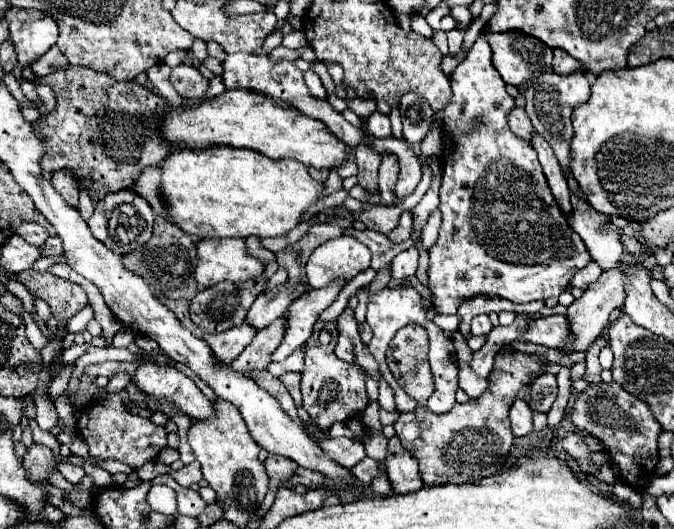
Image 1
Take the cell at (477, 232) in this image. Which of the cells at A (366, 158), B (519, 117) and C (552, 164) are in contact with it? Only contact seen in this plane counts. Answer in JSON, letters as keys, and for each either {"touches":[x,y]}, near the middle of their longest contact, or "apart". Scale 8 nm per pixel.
{"A":"apart","B":{"touches":[511,129]},"C":{"touches":[543,171]}}

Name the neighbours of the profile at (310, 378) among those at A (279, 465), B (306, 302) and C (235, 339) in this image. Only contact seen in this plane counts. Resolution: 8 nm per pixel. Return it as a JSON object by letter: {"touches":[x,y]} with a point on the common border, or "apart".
{"A":"apart","B":{"touches":[311,334]},"C":"apart"}

